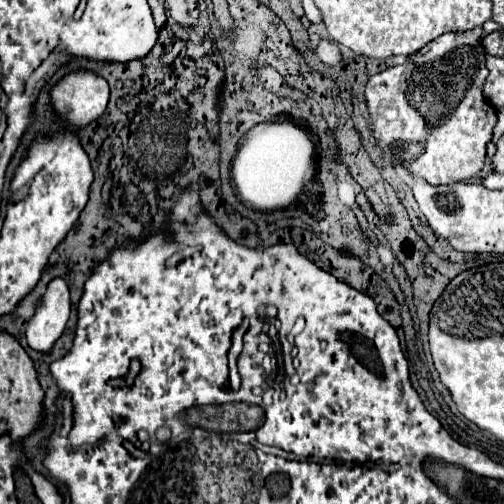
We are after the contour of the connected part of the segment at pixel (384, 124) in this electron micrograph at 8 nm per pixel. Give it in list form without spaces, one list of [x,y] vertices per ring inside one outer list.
[[[483,28],[467,32],[447,32],[415,52],[405,64],[387,68],[369,78],[365,86],[365,100],[369,108],[371,128],[379,134],[377,148],[385,162],[401,164],[407,172],[421,176],[433,186],[453,184],[477,176],[487,158],[487,144],[491,142],[497,124],[497,110],[483,96],[483,84],[489,76],[485,66],[485,52],[481,46]]]

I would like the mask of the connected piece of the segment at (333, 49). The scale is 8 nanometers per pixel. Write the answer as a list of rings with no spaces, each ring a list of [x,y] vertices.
[[[321,40],[319,46],[317,46],[317,56],[323,64],[327,66],[335,66],[343,60],[343,54],[339,50],[339,46],[335,42],[329,42],[329,40]]]

